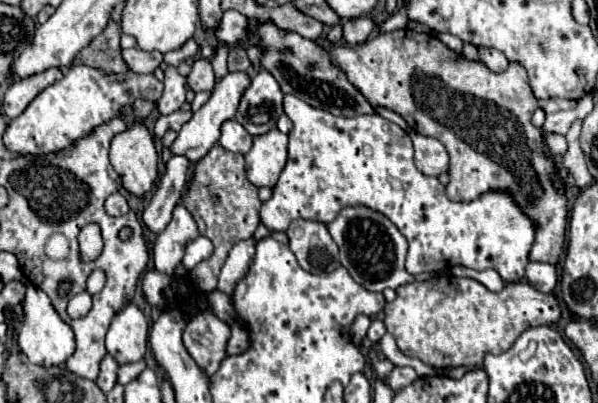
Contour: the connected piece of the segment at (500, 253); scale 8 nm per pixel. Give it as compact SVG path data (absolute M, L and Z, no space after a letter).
M284 95L284 113L290 117L290 121L294 123L292 131L290 131L290 145L288 145L288 163L276 183L276 187L272 189L272 197L268 201L262 203L262 209L260 209L260 219L262 223L272 229L272 231L286 231L288 225L302 217L302 219L316 219L316 221L322 221L322 223L330 223L338 211L346 205L366 205L374 211L380 211L382 215L386 215L398 229L400 233L408 239L408 253L406 253L406 271L412 273L412 275L418 275L418 273L426 273L426 271L442 271L442 269L448 269L448 267L454 267L454 265L464 265L464 267L470 267L470 269L494 269L500 273L500 277L506 281L506 283L516 283L516 281L522 281L526 277L526 265L530 263L530 249L532 249L532 243L534 243L534 233L538 231L538 227L534 225L534 221L530 221L530 217L526 217L526 213L518 207L518 203L514 201L512 193L506 191L506 189L496 189L496 191L486 191L484 195L480 195L478 199L474 201L468 201L468 203L456 203L456 201L450 201L446 199L446 193L444 193L444 187L440 185L440 181L436 177L430 177L430 175L424 175L422 171L416 169L414 165L414 151L412 151L412 141L408 137L408 133L404 129L400 129L396 123L380 117L380 115L358 115L358 117L334 117L332 113L324 111L324 109L314 109L310 107L308 103L304 103L302 99L294 97L294 95Z

